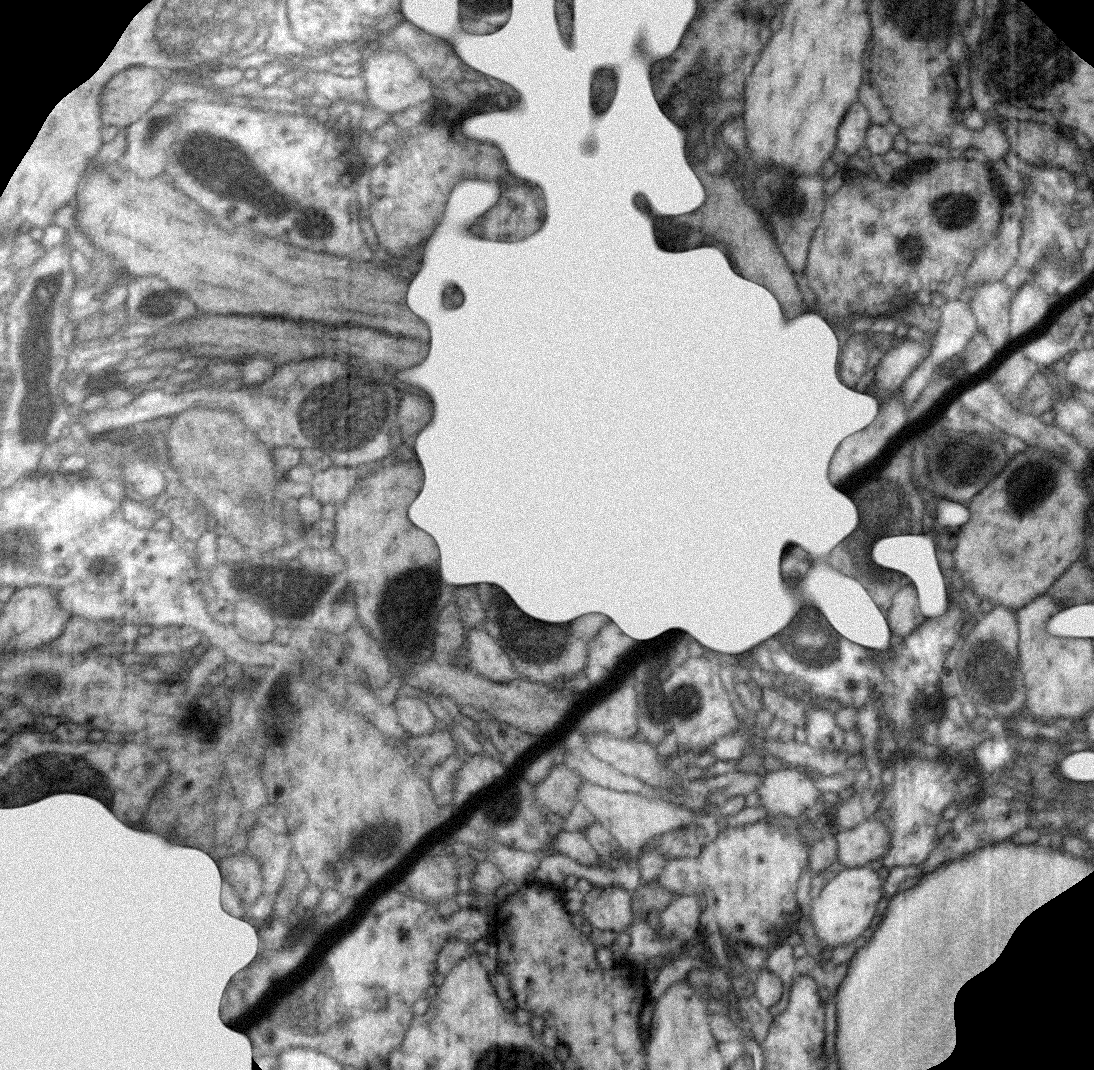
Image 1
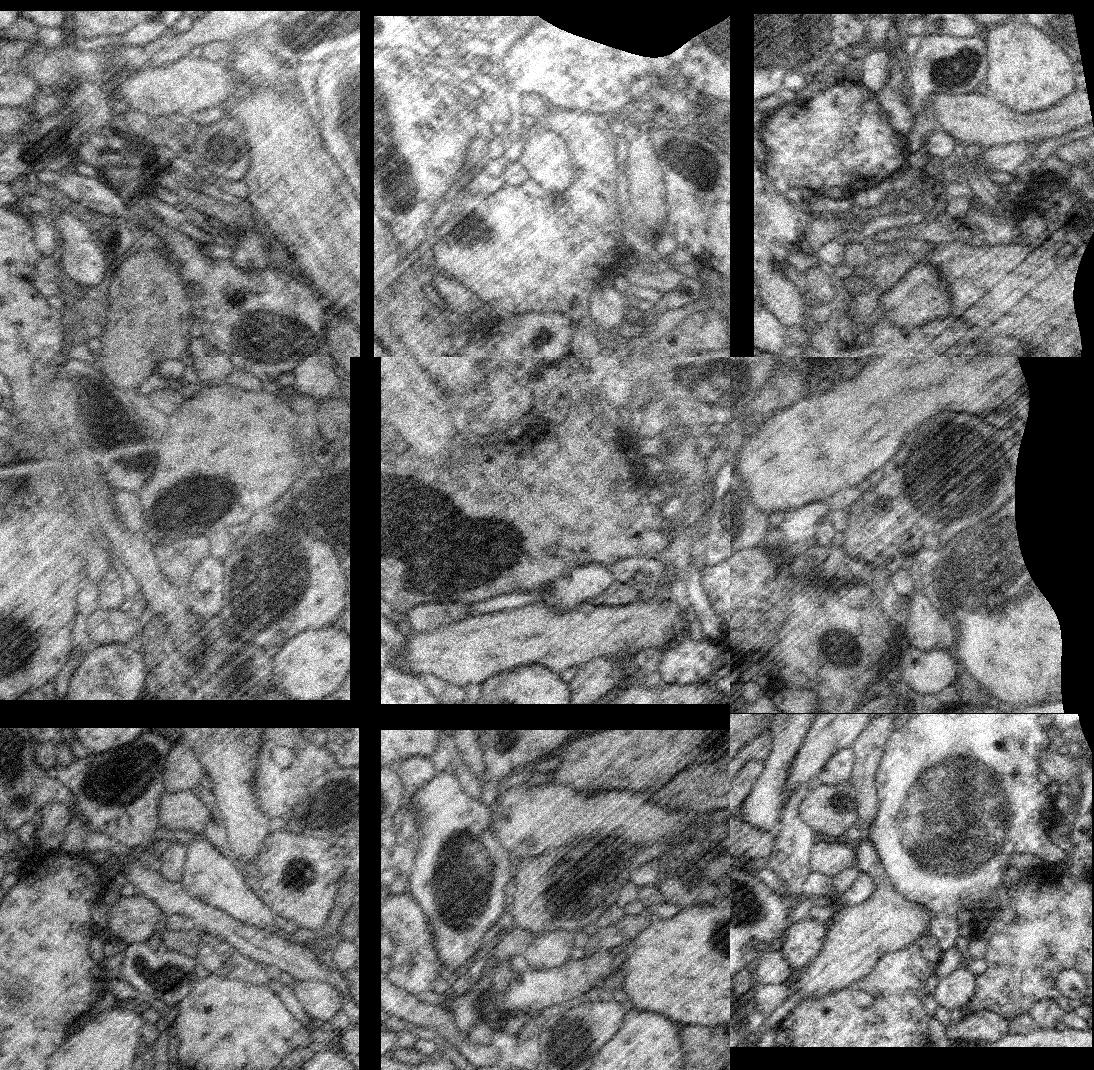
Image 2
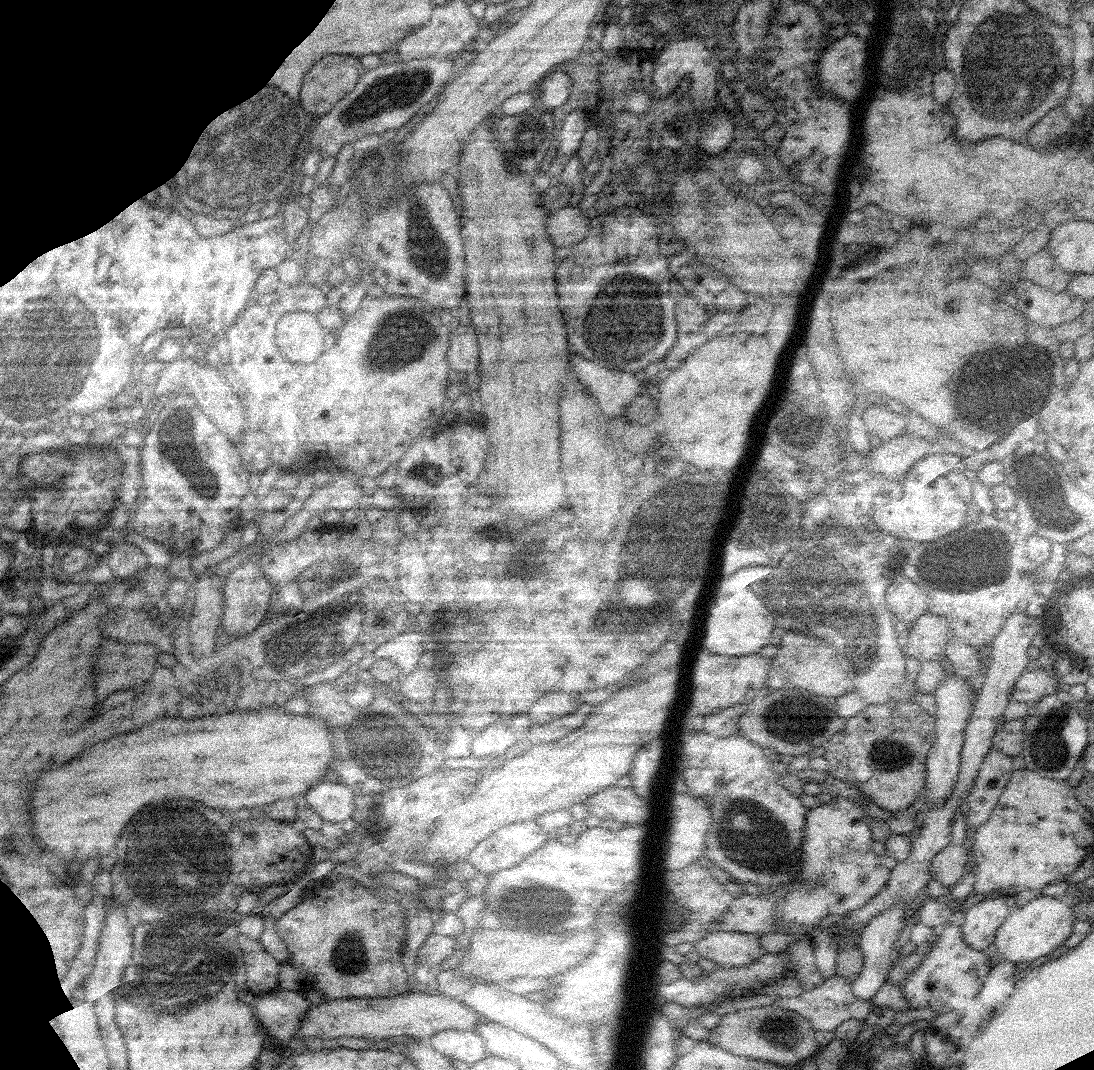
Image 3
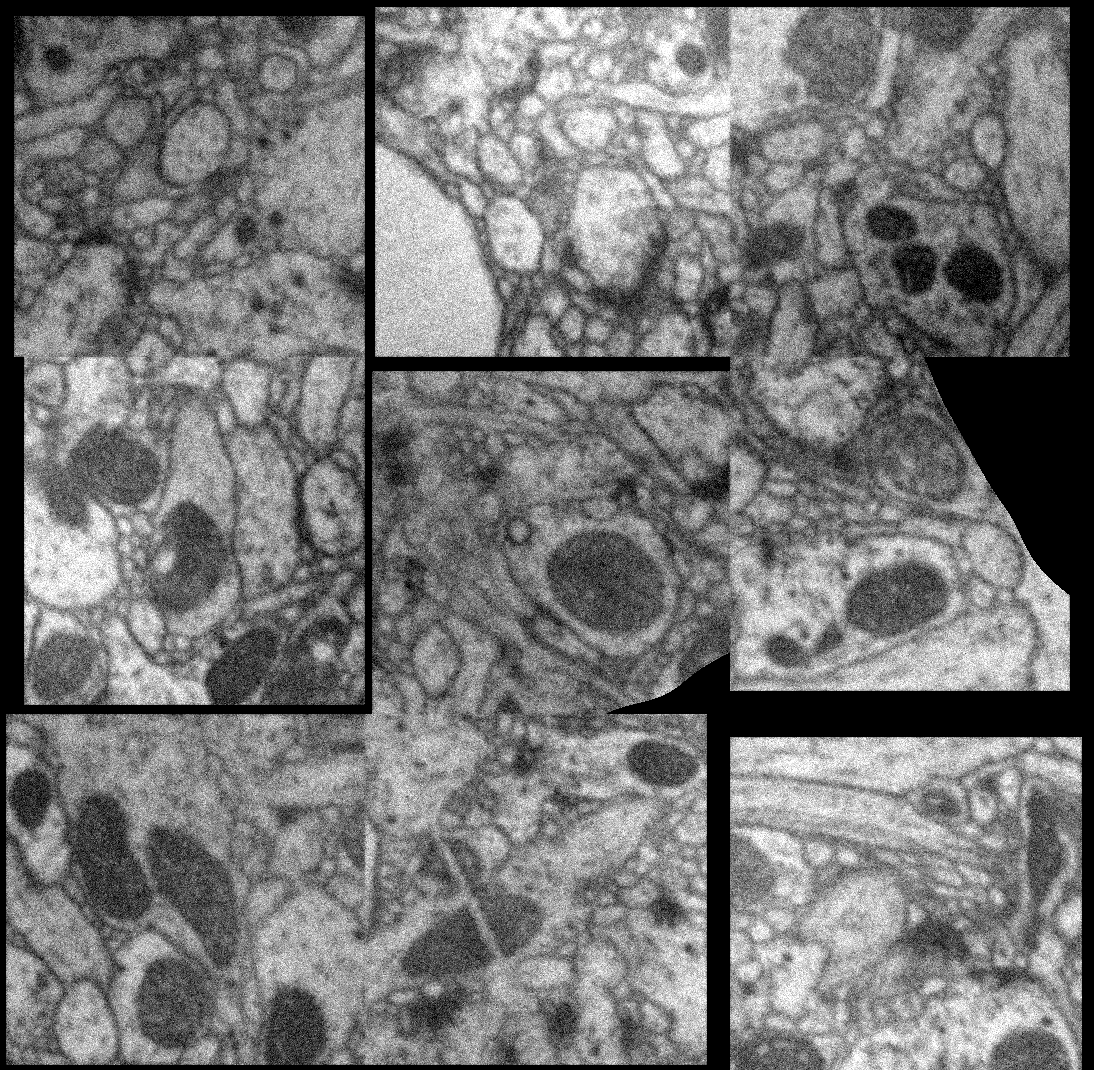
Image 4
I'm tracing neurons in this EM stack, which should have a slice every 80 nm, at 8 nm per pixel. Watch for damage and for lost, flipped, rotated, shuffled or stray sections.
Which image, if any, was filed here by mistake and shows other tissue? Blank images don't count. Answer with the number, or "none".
none

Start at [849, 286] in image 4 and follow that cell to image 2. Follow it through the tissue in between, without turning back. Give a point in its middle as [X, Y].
[790, 727]

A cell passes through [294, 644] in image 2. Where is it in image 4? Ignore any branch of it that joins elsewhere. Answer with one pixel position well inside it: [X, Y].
[86, 1032]

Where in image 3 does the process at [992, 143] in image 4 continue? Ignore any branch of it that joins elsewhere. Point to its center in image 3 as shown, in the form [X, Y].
[333, 803]

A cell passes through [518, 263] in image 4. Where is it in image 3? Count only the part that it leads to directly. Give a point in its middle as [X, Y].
[1029, 933]

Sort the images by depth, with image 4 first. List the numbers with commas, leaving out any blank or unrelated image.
4, 1, 2, 3

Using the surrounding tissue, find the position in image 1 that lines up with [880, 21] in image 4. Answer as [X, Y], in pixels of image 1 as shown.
[987, 11]

